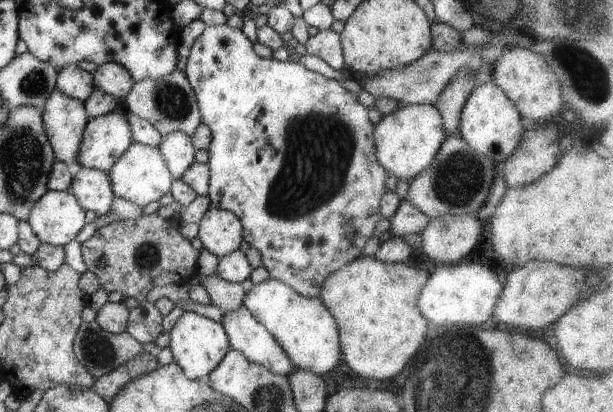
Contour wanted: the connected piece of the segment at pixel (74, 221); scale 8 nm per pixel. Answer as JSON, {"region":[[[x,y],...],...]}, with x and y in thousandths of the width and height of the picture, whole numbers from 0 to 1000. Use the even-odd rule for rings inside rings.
{"region":[[[75,464],[52,500],[44,529],[67,590],[111,592],[140,546],[140,519],[111,464]]]}

